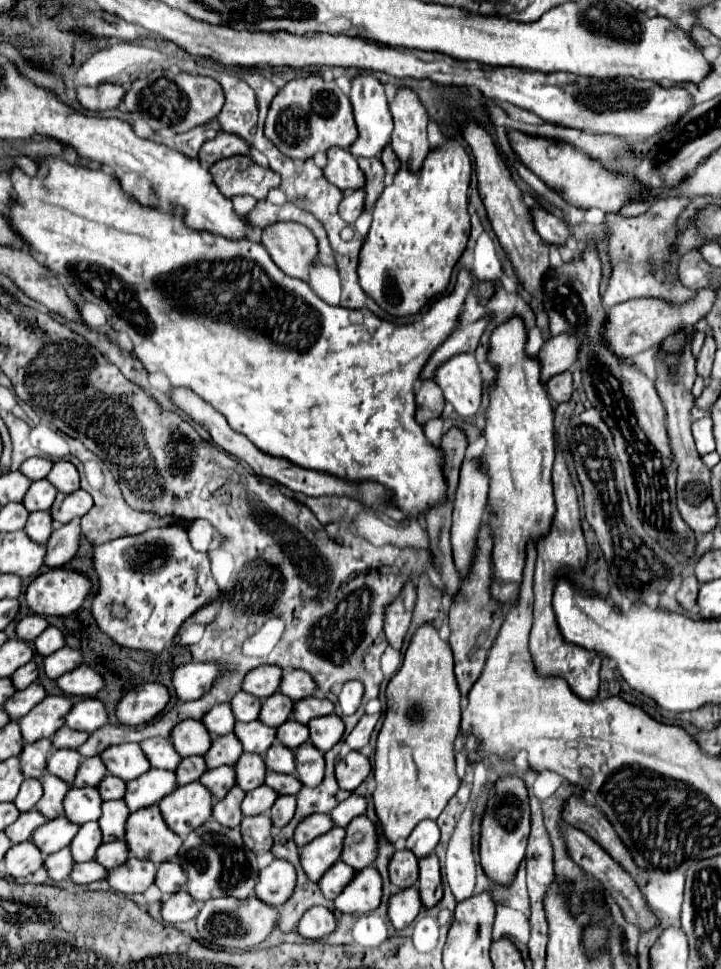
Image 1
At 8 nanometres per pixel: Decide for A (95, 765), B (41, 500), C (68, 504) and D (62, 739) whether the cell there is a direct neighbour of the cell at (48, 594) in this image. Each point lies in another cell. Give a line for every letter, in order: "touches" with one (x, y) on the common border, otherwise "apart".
A: apart
B: apart
C: apart
D: apart

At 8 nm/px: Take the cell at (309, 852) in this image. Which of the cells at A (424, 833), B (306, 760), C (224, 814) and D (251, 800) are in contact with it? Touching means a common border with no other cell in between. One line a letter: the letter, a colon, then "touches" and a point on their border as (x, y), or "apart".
A: apart
B: apart
C: apart
D: apart

